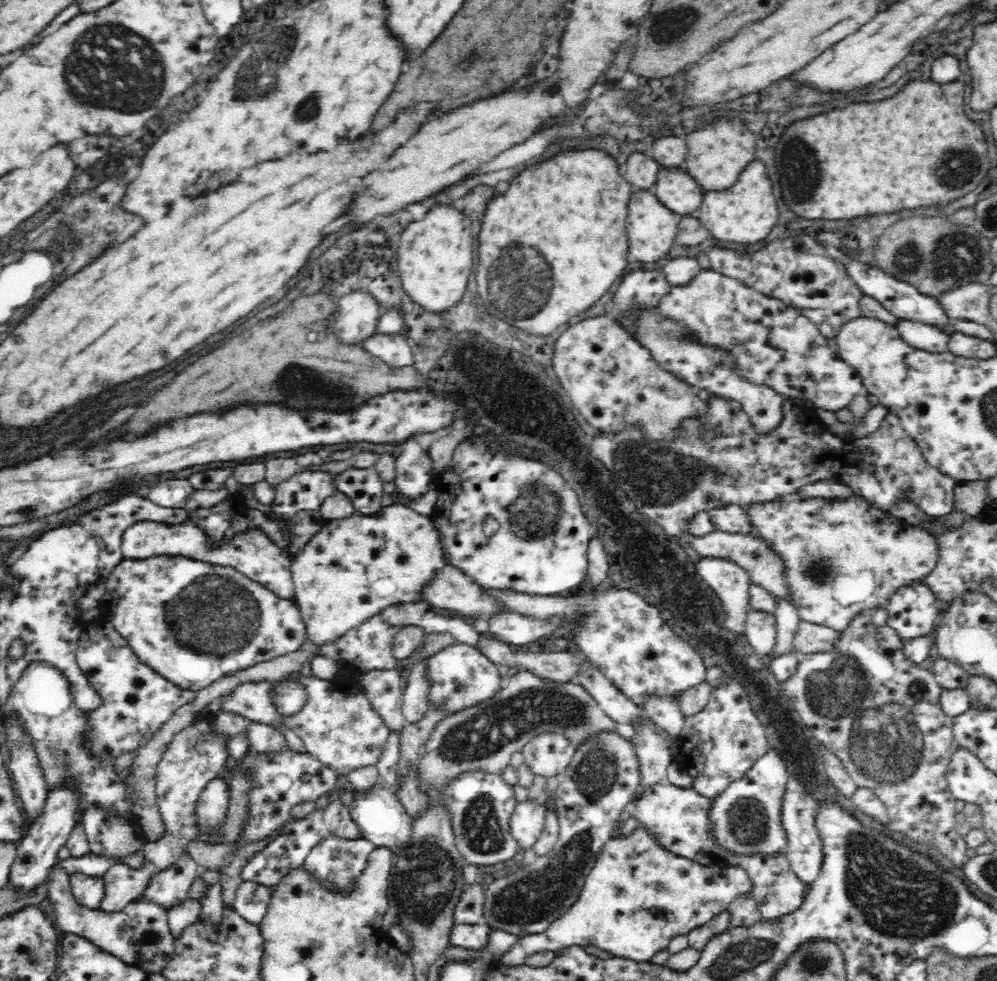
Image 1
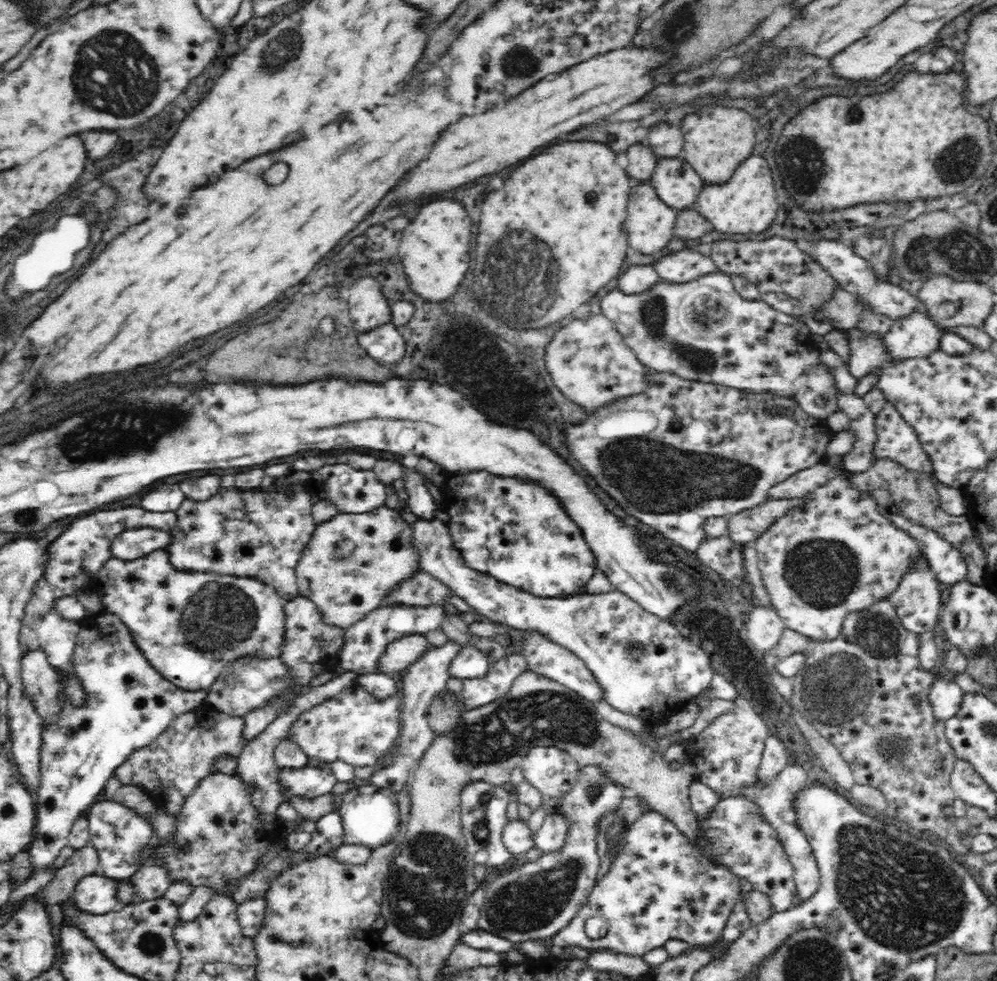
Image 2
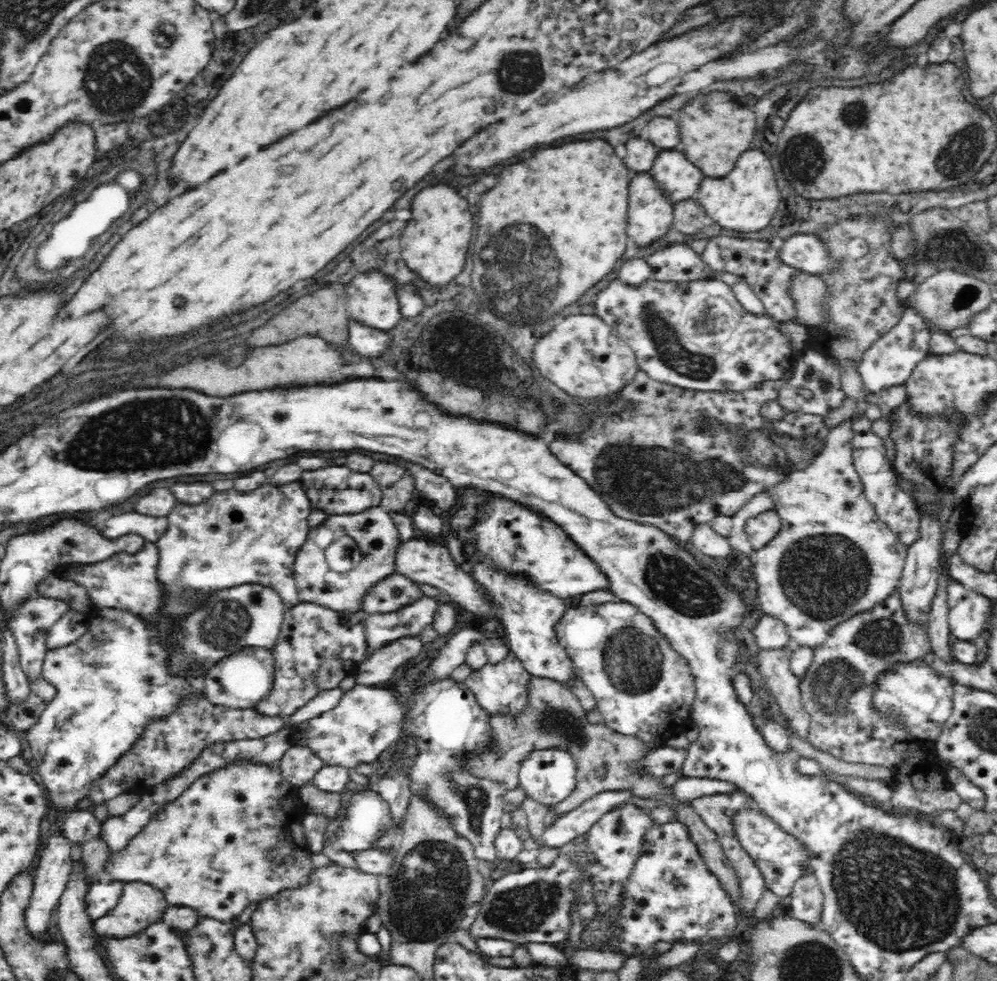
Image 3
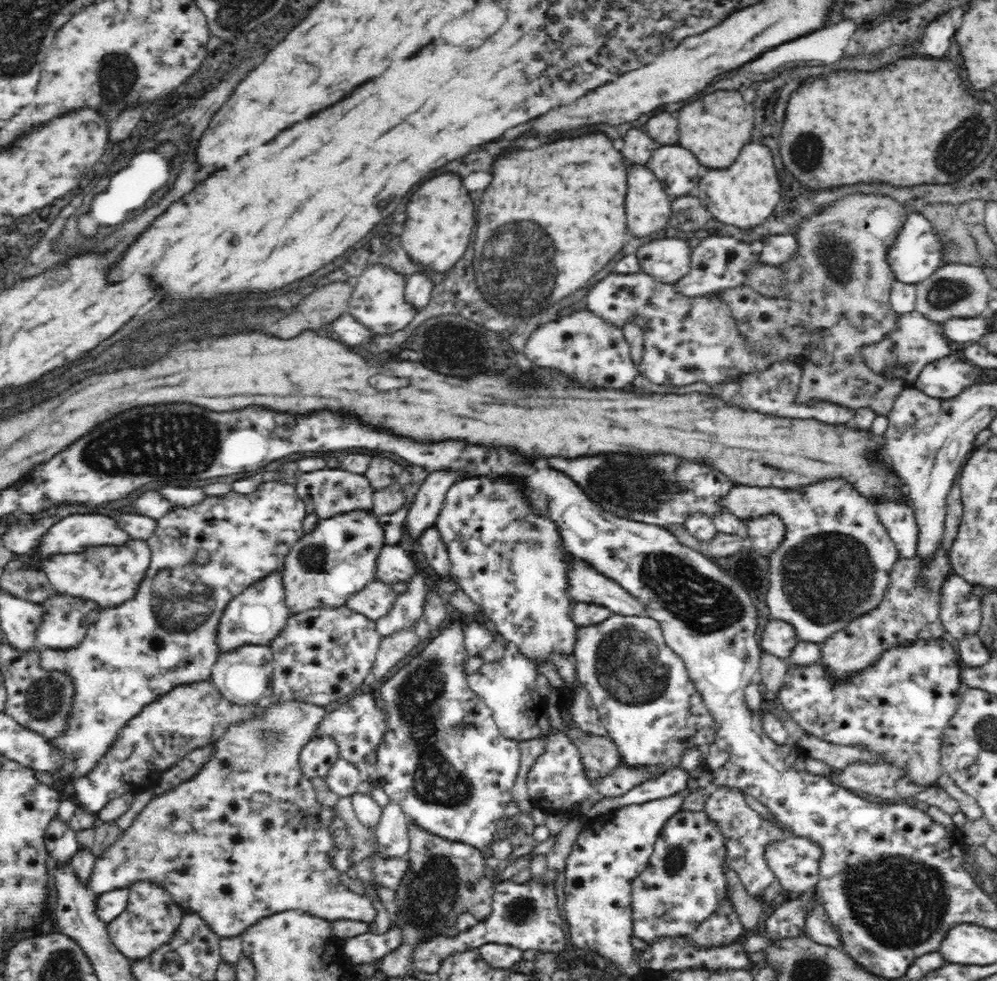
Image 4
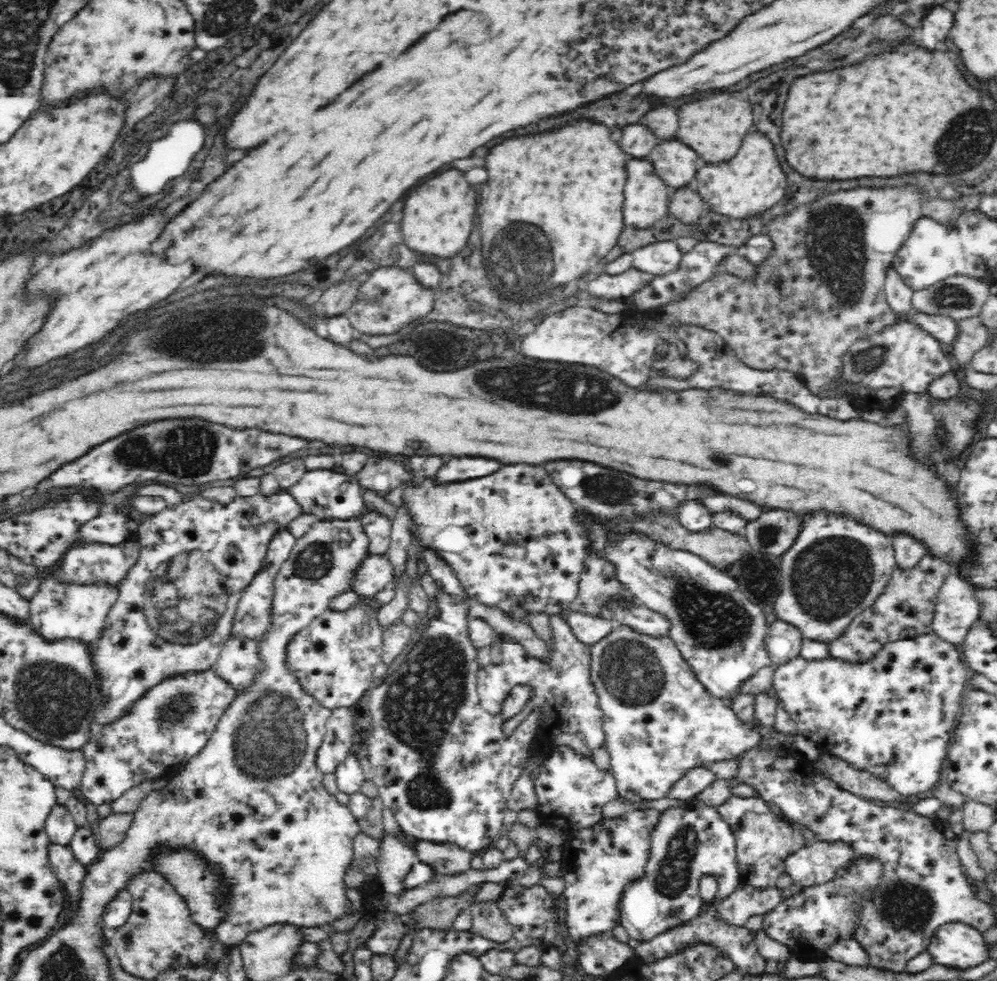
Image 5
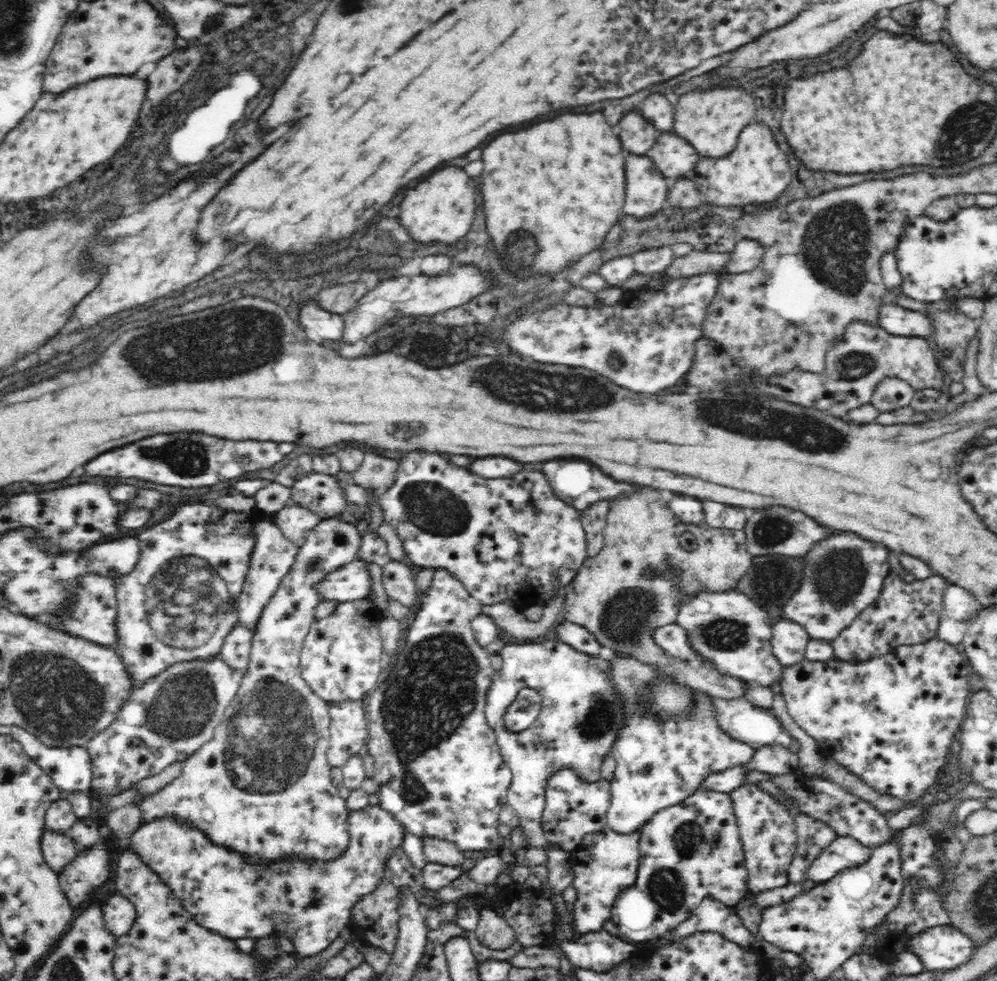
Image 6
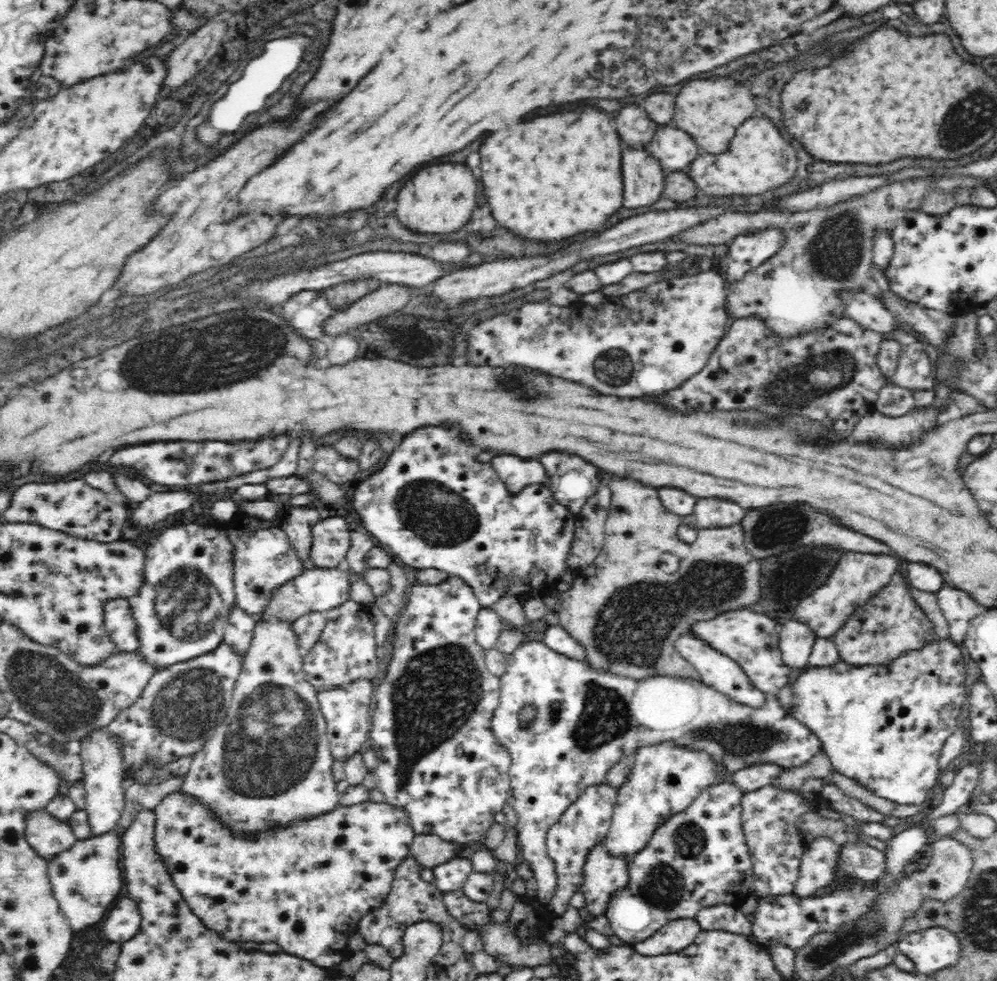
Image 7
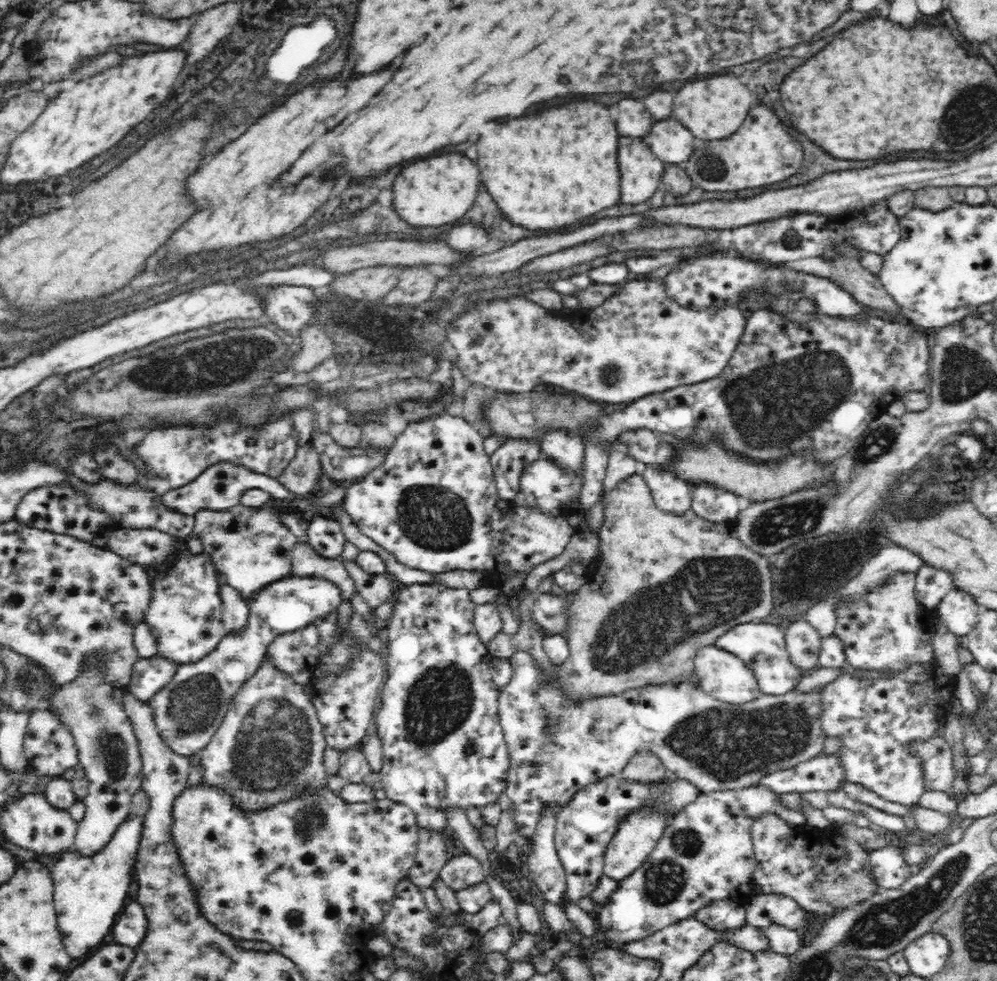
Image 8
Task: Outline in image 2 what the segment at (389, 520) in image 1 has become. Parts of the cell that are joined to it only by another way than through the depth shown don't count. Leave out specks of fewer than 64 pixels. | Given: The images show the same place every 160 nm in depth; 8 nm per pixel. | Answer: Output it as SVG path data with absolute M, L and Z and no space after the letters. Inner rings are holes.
M385 505L363 514L343 513L329 522L318 525L294 572L298 586L297 594L309 598L317 606L321 622L325 626L347 629L355 622L366 618L366 615L376 608L386 605L386 598L392 592L421 572L421 550L415 546L414 534L414 524L406 522L406 518L402 518L396 509ZM345 541L352 543L354 550L347 557L340 557L339 547Z

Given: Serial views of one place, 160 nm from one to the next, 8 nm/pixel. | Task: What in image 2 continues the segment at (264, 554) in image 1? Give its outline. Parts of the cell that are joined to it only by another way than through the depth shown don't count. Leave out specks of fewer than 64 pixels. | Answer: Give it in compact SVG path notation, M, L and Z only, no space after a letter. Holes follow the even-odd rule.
M136 528L122 532L112 544L114 558L120 560L138 560L158 550L166 551L173 542L170 531L158 528Z

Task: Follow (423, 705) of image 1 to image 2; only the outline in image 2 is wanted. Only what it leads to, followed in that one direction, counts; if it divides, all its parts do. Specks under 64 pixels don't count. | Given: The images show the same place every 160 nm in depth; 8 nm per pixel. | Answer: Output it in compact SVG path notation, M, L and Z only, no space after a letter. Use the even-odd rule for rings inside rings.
M450 641L442 647L432 646L399 676L400 697L403 704L400 713L401 731L396 746L396 762L388 768L375 771L370 780L374 786L386 788L398 794L406 786L406 782L409 782L412 770L416 767L416 762L434 737L434 731L428 723L430 706L432 706L434 698L440 692L445 691L445 686L449 680L449 674L447 674L449 662L460 652L461 648L464 647L454 645Z

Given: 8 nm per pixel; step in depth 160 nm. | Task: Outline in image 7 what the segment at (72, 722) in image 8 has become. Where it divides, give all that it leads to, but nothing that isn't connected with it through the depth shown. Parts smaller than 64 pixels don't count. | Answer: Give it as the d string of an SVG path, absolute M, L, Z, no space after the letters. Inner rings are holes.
M104 728L96 730L80 742L80 756L84 767L83 784L86 791L86 808L92 833L99 834L114 830L117 820L125 807L124 780L121 776L121 754L119 744L113 736L109 736Z

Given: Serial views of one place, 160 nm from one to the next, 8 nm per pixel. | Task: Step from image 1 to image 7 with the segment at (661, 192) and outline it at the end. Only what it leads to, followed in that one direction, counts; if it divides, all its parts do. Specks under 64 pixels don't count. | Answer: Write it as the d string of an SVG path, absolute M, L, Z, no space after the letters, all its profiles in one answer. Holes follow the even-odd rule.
M666 126L656 132L652 144L648 144L646 150L660 162L660 167L666 173L684 172L684 168L688 168L698 156L698 148L692 144L692 138L686 132Z

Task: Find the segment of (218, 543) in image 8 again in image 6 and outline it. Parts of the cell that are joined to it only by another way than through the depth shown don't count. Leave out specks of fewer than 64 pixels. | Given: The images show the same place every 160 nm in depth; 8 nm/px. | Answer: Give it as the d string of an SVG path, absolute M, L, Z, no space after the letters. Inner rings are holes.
M266 520L257 527L257 546L254 554L252 554L252 560L250 560L251 572L248 574L242 594L234 604L237 619L241 626L246 627L248 630L256 630L264 607L272 598L273 592L278 590L282 576L292 568L298 548L294 542L284 536L280 528L271 520Z

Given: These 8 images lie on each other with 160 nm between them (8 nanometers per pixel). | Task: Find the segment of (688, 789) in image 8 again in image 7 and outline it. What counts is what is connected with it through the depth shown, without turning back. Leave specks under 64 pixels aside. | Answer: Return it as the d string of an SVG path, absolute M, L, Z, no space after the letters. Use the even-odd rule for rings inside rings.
M606 782L588 788L584 794L568 805L568 808L559 816L556 822L548 827L545 843L548 854L555 862L557 874L556 894L549 903L554 916L562 916L563 912L570 907L570 897L579 891L577 886L583 877L581 870L586 853L593 844L606 838L611 825L613 804L617 794L618 790L611 785L607 785Z

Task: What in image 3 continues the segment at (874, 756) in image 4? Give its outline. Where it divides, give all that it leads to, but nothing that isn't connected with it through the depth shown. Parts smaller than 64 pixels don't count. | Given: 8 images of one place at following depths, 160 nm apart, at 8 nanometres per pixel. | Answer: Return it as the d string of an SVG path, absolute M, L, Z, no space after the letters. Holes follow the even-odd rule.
M894 592L880 604L871 609L849 616L845 621L840 621L831 632L829 638L819 647L813 650L813 661L808 670L800 676L801 703L806 712L811 715L811 726L808 730L810 738L808 743L822 752L828 752L840 760L854 762L854 764L868 764L868 766L884 766L892 779L887 784L892 788L892 796L888 799L893 812L919 816L922 819L932 821L939 825L937 819L946 810L955 811L963 802L954 787L948 782L946 769L936 754L936 741L928 741L922 737L912 735L912 731L904 729L904 719L898 719L894 713L884 713L884 709L878 708L874 702L876 686L890 668L896 664L916 662L916 660L928 660L933 655L930 647L930 639L924 626L917 626L909 622L901 610L899 594Z

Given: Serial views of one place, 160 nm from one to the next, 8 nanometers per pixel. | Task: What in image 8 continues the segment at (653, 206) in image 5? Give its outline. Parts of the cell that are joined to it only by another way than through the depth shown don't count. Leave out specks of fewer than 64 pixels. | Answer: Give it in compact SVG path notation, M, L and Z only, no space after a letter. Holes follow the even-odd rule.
M620 138L620 172L622 172L622 202L648 202L659 188L666 164L642 140Z

